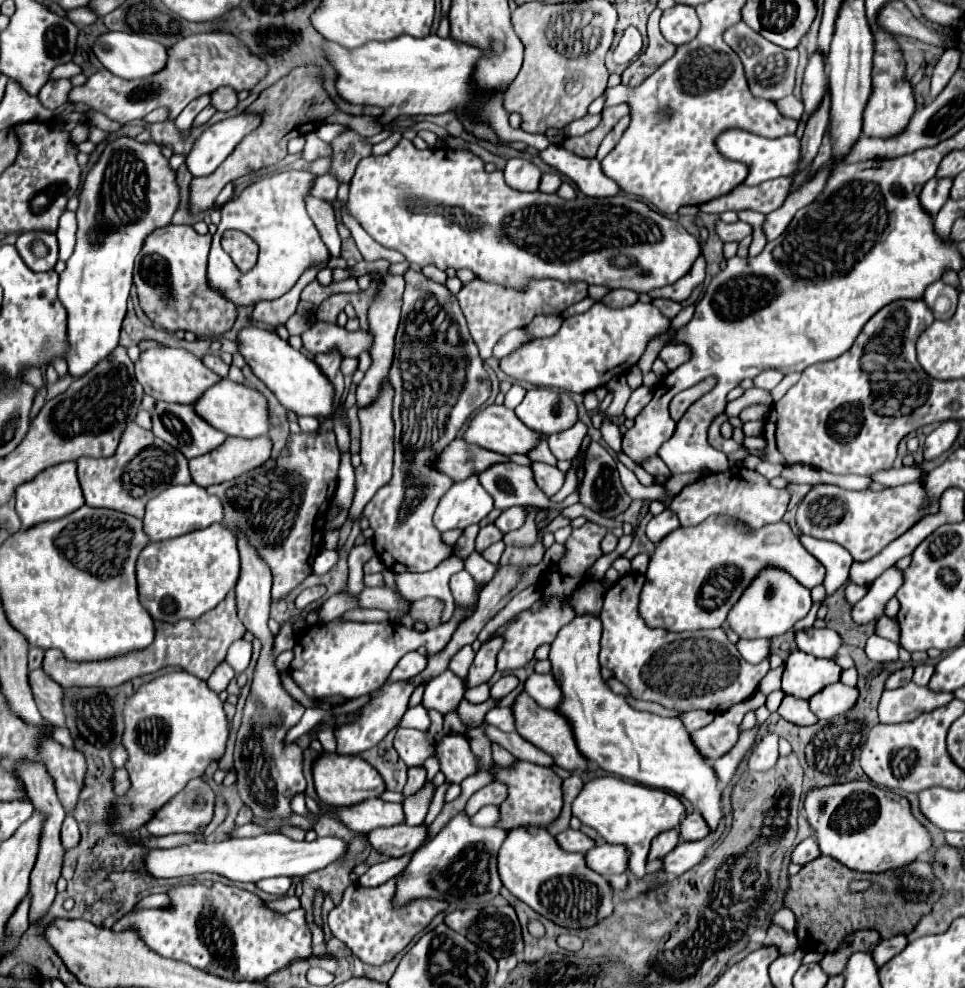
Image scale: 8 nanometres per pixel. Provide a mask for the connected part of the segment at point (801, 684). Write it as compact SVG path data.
M793 650L785 660L781 676L781 690L785 694L809 700L819 688L839 680L841 668L829 658L815 658L811 654Z

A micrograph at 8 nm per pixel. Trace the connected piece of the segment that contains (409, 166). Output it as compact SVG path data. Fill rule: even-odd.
M403 138L391 152L367 156L359 162L349 184L347 210L373 240L401 252L411 264L435 264L439 270L445 270L447 266L455 270L469 268L475 276L483 276L483 280L511 284L513 288L523 288L529 278L555 278L561 282L583 280L609 288L627 288L641 294L675 284L691 270L695 258L701 254L697 238L679 222L653 212L633 196L577 196L575 200L563 200L543 192L515 192L505 184L499 170L487 174L483 166L483 160L473 152L453 148L419 150L413 142Z

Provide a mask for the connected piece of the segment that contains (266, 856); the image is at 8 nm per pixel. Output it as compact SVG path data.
M261 834L255 838L229 838L223 842L195 840L169 850L149 850L143 856L143 866L153 878L181 878L211 872L225 876L231 882L259 882L273 876L305 876L335 862L343 852L345 842L333 836L297 842L283 834Z

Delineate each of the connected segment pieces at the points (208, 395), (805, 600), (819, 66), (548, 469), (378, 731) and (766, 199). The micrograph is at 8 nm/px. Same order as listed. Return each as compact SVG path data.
M221 380L221 382L213 384L211 388L207 388L207 392L203 392L203 396L193 404L193 410L199 418L203 418L213 428L225 432L227 436L255 438L255 436L267 434L269 426L271 426L269 416L267 416L265 396L249 386L235 384L231 380Z
M777 568L763 570L751 586L743 592L739 602L729 610L727 624L739 634L739 638L773 638L793 628L797 620L811 610L811 594L793 576Z
M815 52L809 58L809 64L805 68L805 76L803 76L803 104L805 104L805 112L811 114L815 112L815 108L819 106L825 90L827 90L827 68L823 62L823 56L819 56L819 52Z
M533 462L531 470L535 472L535 482L539 484L539 488L541 488L547 496L553 496L555 492L561 490L561 486L563 486L563 482L565 482L565 472L561 472L557 466Z
M399 680L399 682L389 682L385 686L381 686L379 690L375 690L371 694L371 700L361 708L361 714L351 720L351 724L341 724L341 728L335 728L335 742L337 742L337 752L339 754L361 754L373 746L377 746L393 728L397 728L401 724L403 714L409 708L409 698L413 694L413 684L409 684L407 680Z
M793 176L767 180L759 186L741 184L735 190L731 190L729 194L701 204L699 210L707 212L707 214L721 214L725 210L735 210L735 212L755 210L755 212L761 212L761 214L769 214L785 202L785 198L789 194L791 180L793 180Z

